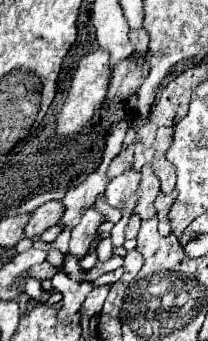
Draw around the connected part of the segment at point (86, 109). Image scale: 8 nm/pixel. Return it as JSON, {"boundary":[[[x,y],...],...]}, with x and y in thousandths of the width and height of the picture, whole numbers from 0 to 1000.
{"boundary":[[[462,147],[442,158],[413,158],[385,176],[385,194],[356,211],[356,229],[346,229],[346,252],[327,264],[327,287],[298,311],[298,334],[279,346],[279,370],[269,370],[279,399],[337,399],[337,393],[365,393],[365,387],[394,381],[394,370],[442,346],[452,323],[500,299],[510,264],[519,264],[519,246],[529,246],[529,223],[538,223],[529,158],[510,158],[510,147]]]}

